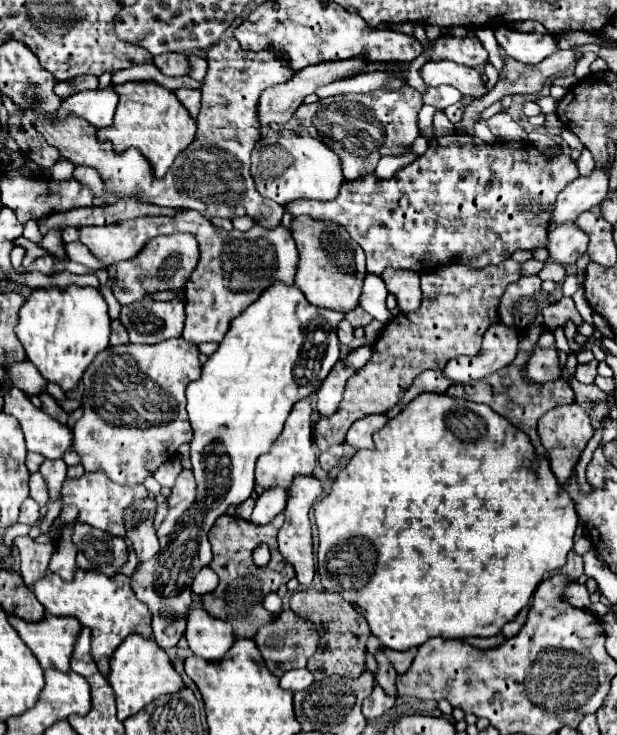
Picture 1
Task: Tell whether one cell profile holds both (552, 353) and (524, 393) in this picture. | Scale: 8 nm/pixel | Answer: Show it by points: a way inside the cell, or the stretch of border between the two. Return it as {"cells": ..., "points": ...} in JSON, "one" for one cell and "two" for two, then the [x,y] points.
{"cells":"two","points":[[531,352],[531,356],[526,362],[525,370],[523,371],[523,375],[530,384],[542,385],[546,382],[553,382],[563,378]]}

